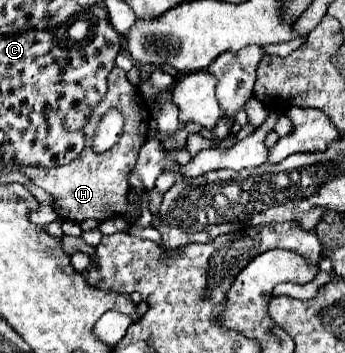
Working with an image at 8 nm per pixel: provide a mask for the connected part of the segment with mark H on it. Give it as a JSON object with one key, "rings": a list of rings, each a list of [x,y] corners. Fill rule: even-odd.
{"rings":[[[114,67],[108,75],[108,93],[102,99],[100,107],[92,113],[92,121],[86,127],[86,147],[84,153],[72,161],[68,167],[56,169],[28,169],[30,179],[52,195],[52,209],[58,213],[58,221],[74,221],[82,223],[86,219],[112,219],[126,215],[130,207],[130,187],[126,181],[126,171],[130,171],[138,159],[138,151],[146,141],[150,125],[150,109],[148,103],[142,99],[138,89],[128,81],[126,73]],[[108,109],[118,109],[124,117],[124,133],[120,141],[106,153],[92,151],[92,137],[94,129],[98,127],[100,119],[106,115]]]}

